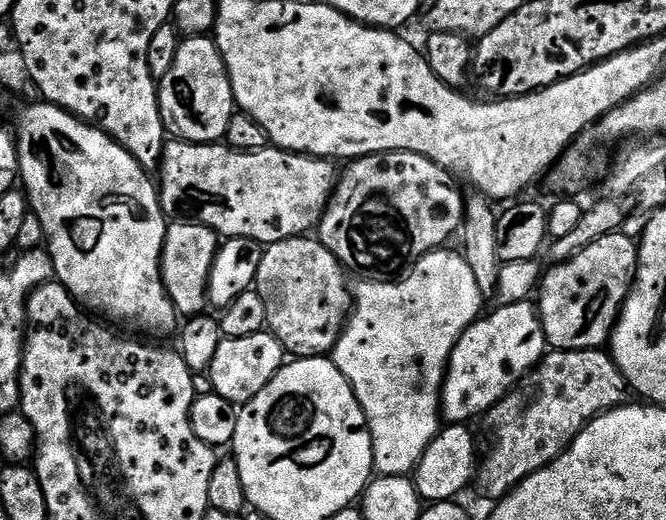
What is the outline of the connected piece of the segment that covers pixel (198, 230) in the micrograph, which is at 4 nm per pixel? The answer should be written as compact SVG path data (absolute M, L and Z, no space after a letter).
M191 222L169 223L160 259L166 294L181 317L199 316L209 307L208 279L216 261L218 237L212 229Z

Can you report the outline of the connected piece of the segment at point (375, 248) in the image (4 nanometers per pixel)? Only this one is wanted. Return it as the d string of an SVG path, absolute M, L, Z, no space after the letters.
M376 152L351 161L345 168L320 219L318 239L349 273L357 272L357 277L365 280L395 281L423 256L443 249L444 243L461 231L465 197L456 189L453 173L439 168L430 158L417 152Z

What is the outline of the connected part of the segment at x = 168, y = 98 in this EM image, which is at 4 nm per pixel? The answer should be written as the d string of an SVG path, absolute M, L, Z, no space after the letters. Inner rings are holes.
M211 35L181 39L170 74L158 81L160 113L165 133L171 139L191 144L214 144L224 140L230 118L237 115L236 99L228 67Z

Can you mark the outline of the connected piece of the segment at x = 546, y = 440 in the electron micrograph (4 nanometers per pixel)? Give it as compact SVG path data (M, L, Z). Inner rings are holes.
M549 351L483 417L482 423L492 435L492 445L479 461L475 487L480 487L481 494L489 496L492 502L503 500L527 476L558 459L572 445L572 439L597 416L621 407L625 403L624 392L628 391L627 380L607 351Z

